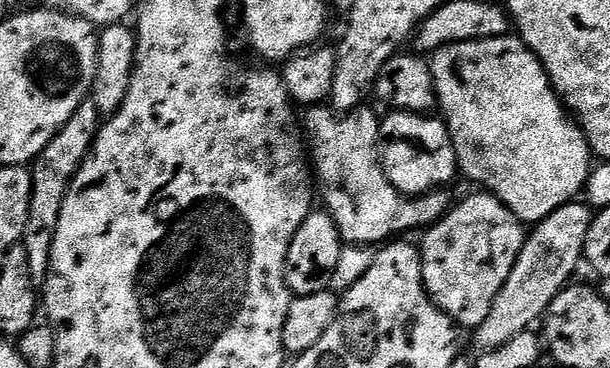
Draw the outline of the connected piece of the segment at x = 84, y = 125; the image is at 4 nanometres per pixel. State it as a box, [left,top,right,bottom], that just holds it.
[25,101,98,291]

